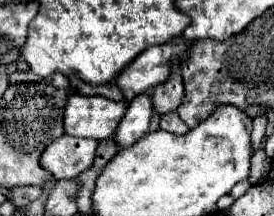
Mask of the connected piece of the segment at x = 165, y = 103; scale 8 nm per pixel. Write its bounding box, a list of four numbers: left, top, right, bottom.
[152,63,184,117]

